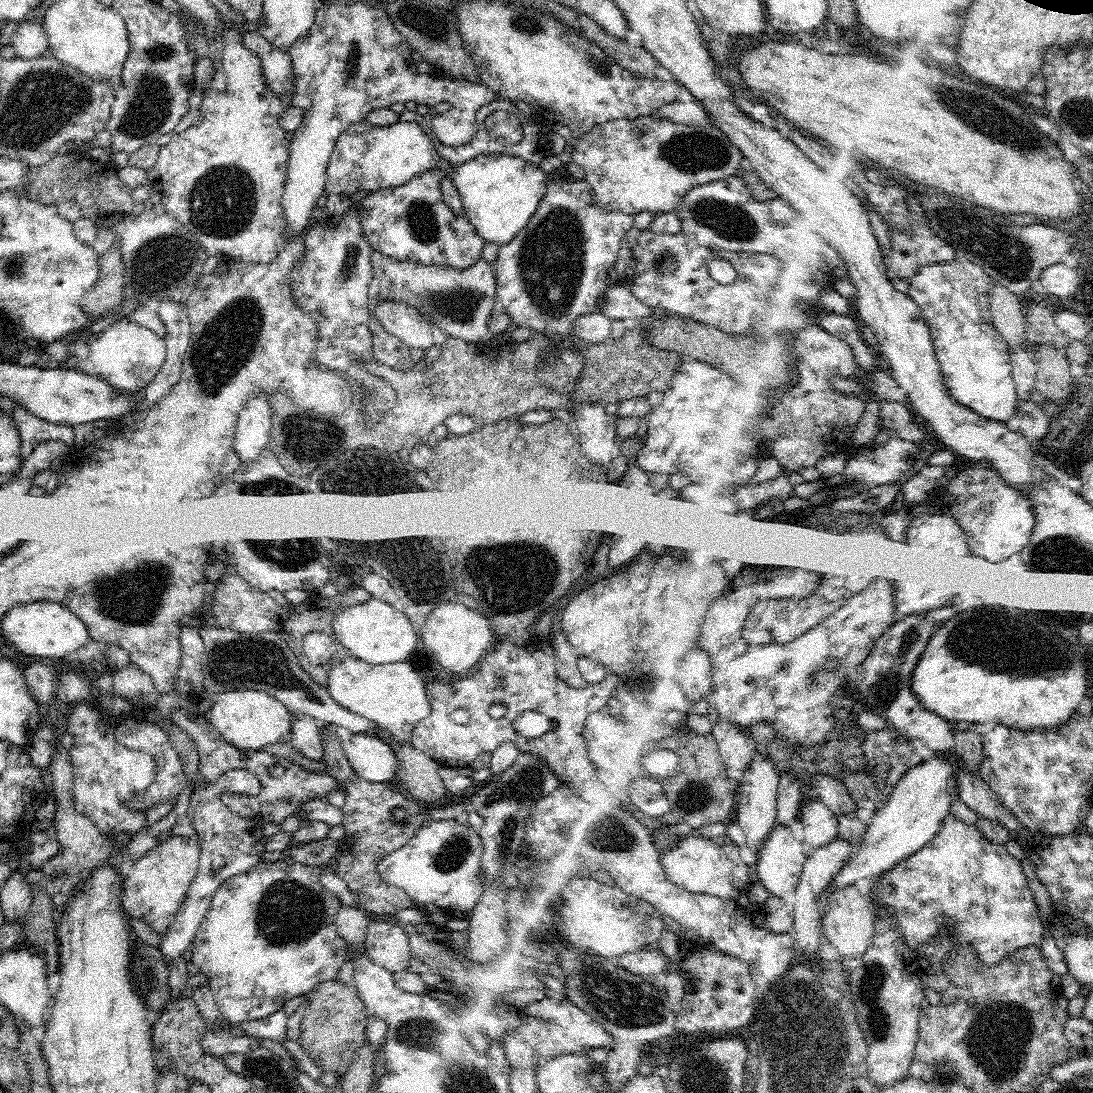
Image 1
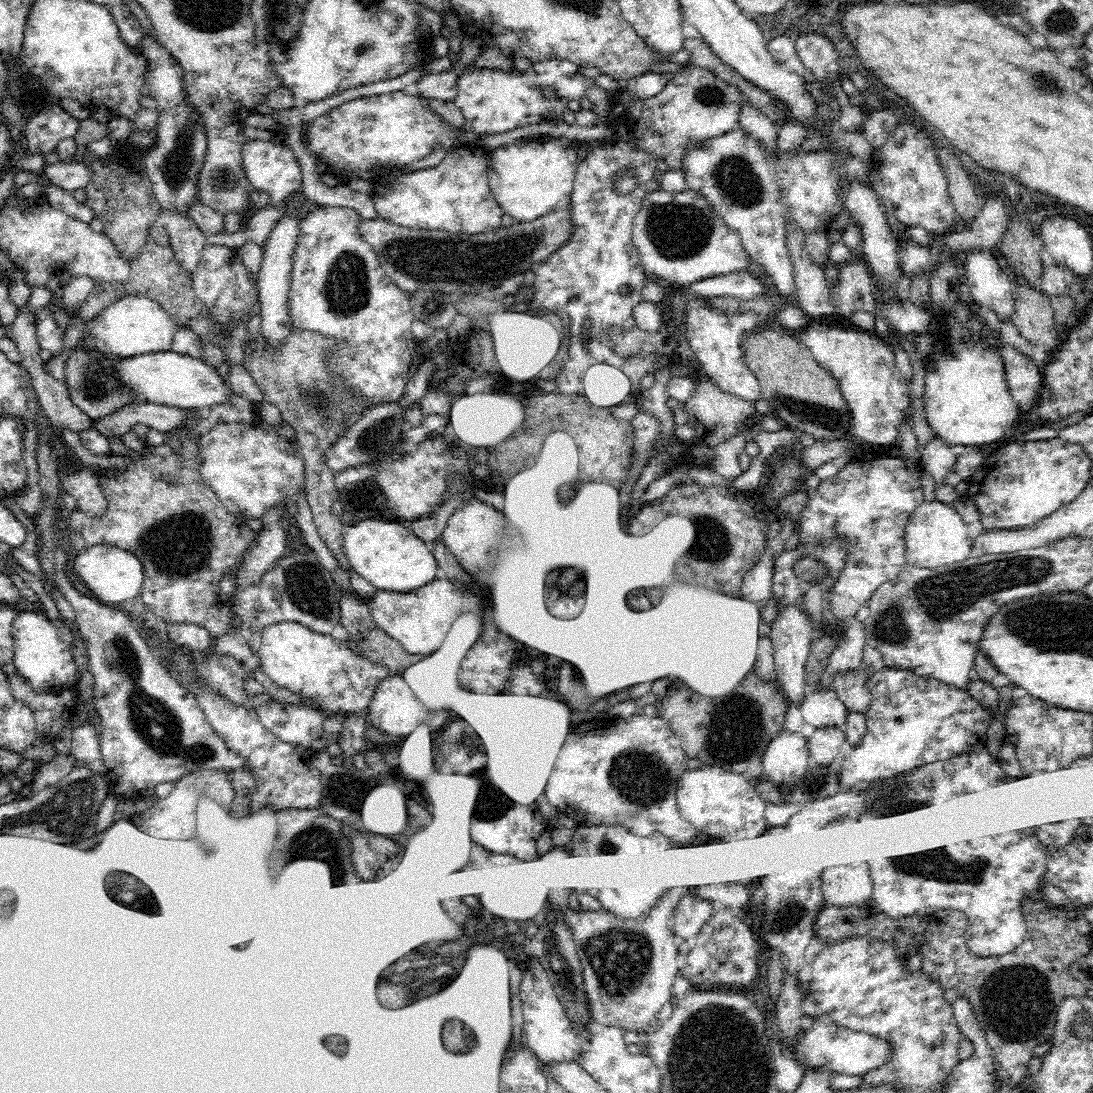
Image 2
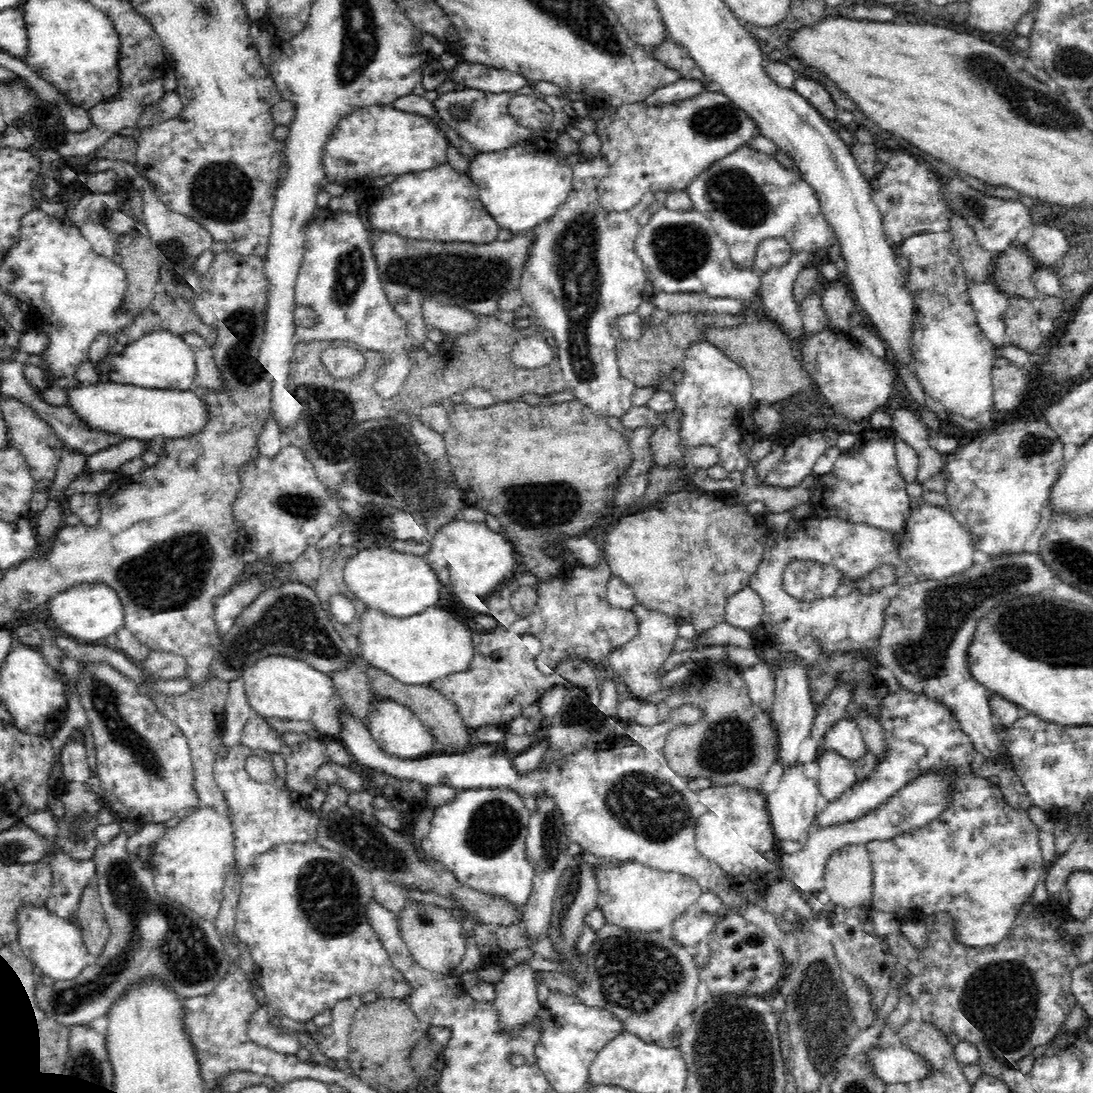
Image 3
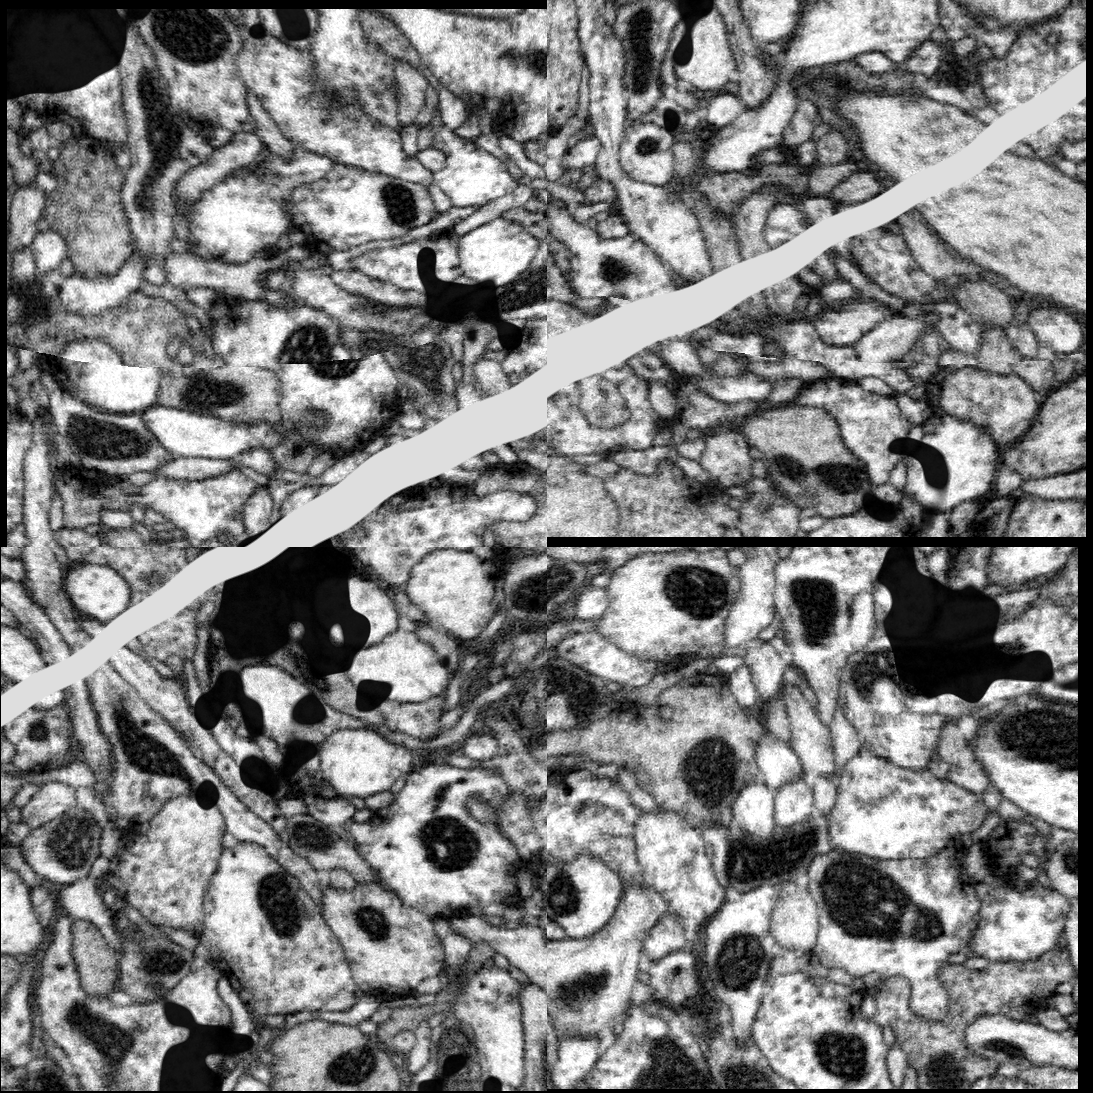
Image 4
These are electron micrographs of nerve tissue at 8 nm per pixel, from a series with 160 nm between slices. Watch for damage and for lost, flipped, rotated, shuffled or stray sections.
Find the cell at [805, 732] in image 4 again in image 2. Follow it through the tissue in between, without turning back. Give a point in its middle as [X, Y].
[850, 686]

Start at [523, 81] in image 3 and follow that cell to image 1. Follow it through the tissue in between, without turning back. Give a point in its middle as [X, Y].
[353, 58]

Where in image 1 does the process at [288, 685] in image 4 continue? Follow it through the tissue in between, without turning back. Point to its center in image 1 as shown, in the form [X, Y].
[249, 720]

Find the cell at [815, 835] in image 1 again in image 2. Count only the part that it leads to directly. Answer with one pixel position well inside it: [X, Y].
[826, 744]

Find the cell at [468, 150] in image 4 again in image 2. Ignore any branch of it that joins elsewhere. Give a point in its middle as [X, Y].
[493, 102]

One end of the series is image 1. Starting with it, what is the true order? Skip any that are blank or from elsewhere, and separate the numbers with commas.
1, 3, 2, 4

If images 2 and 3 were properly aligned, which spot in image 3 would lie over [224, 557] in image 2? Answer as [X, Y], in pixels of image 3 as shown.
[219, 581]

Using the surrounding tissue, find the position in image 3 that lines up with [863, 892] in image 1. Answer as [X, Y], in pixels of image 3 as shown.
[876, 860]

